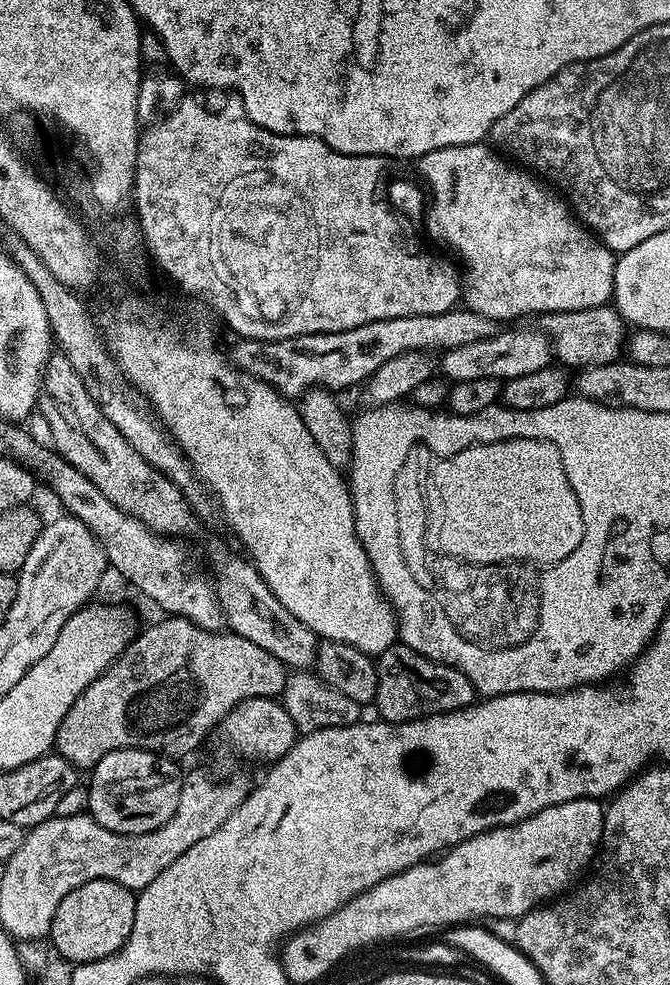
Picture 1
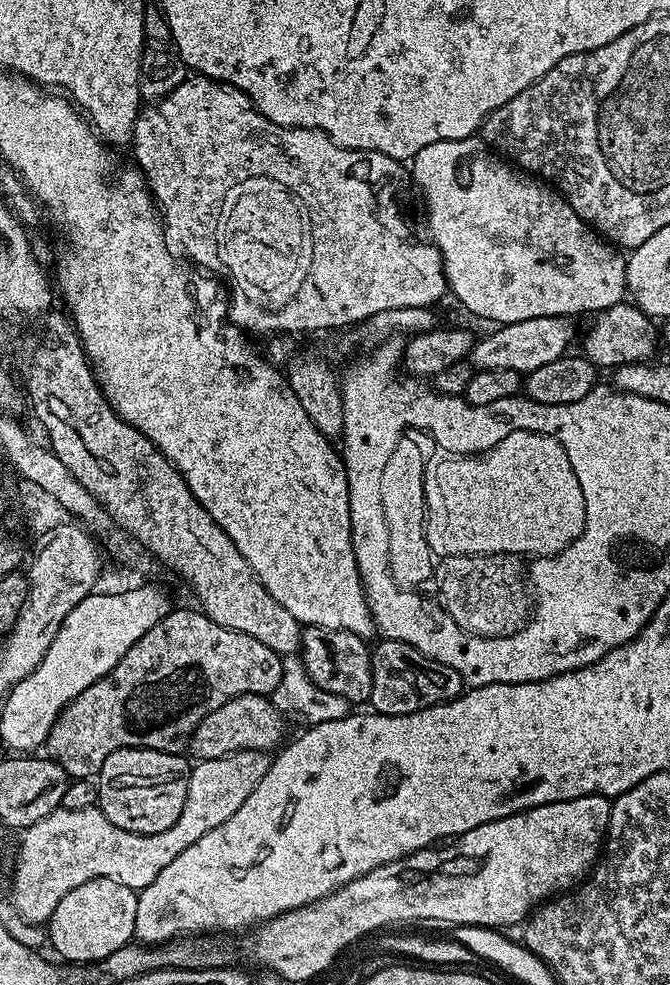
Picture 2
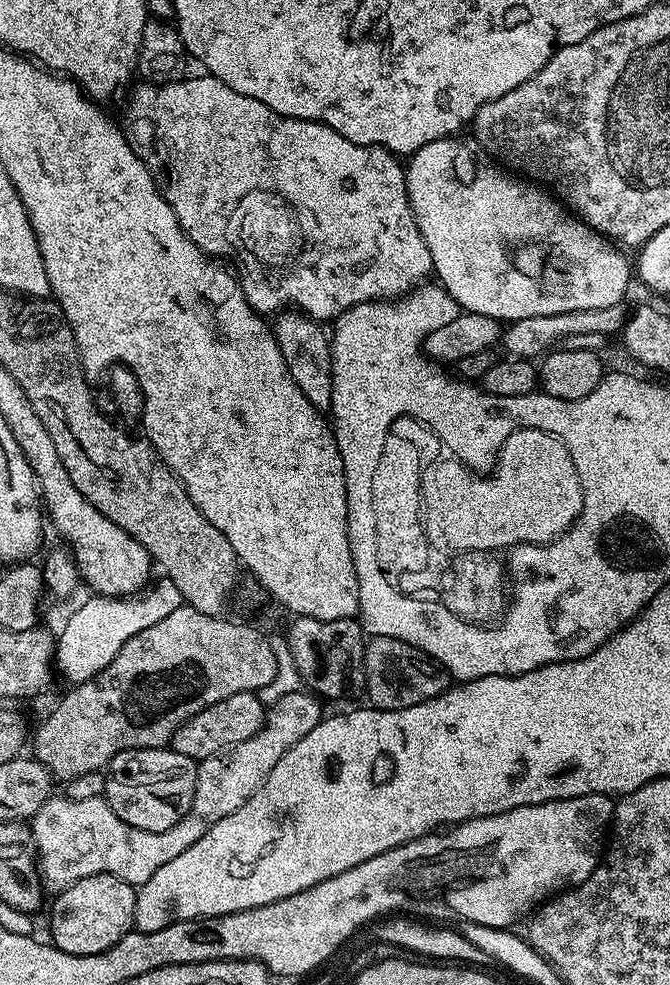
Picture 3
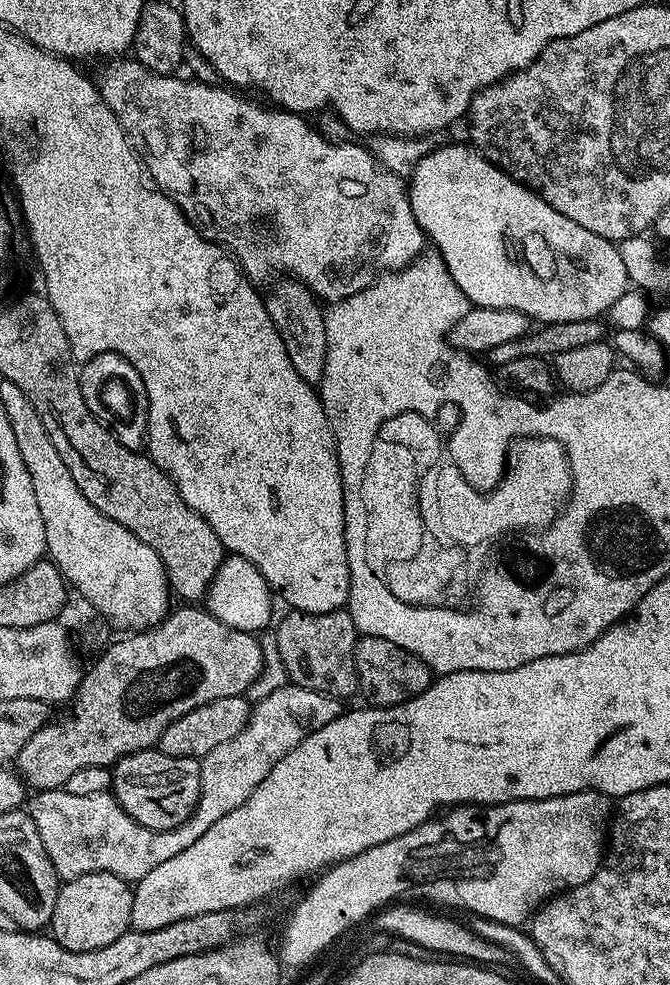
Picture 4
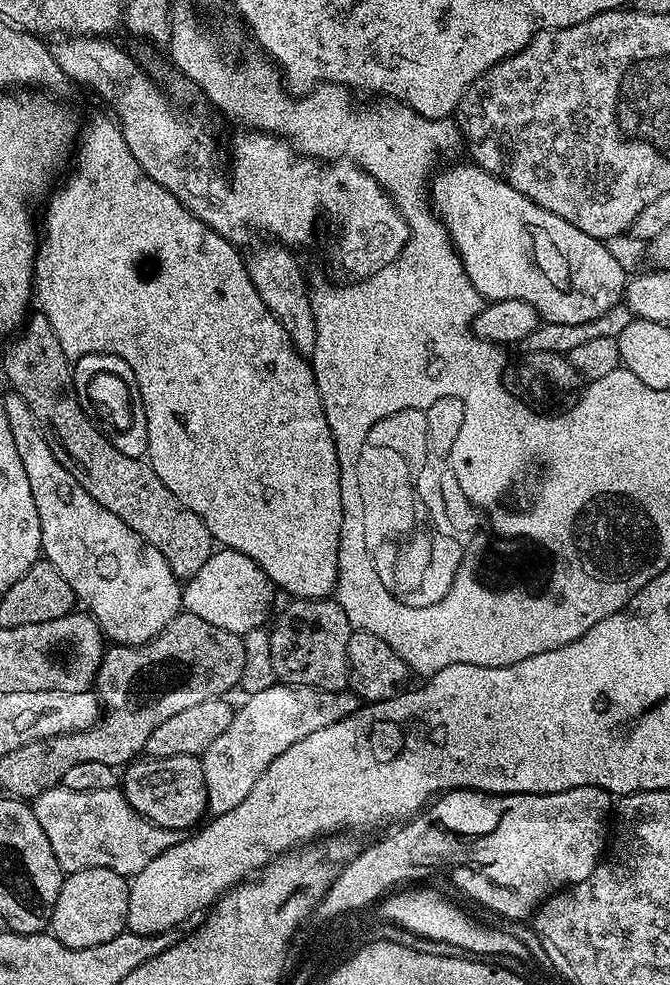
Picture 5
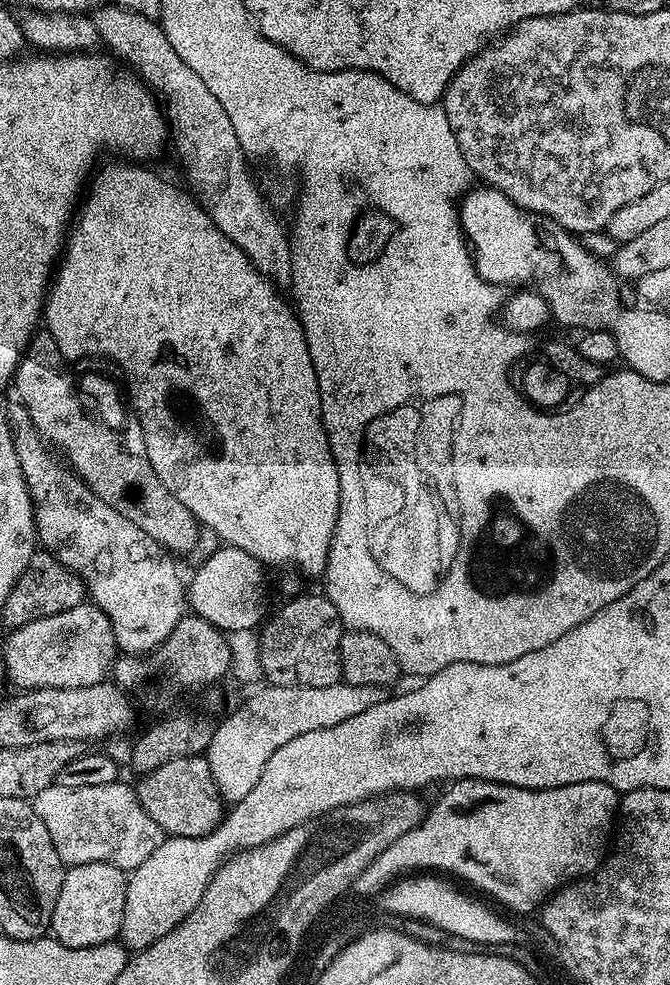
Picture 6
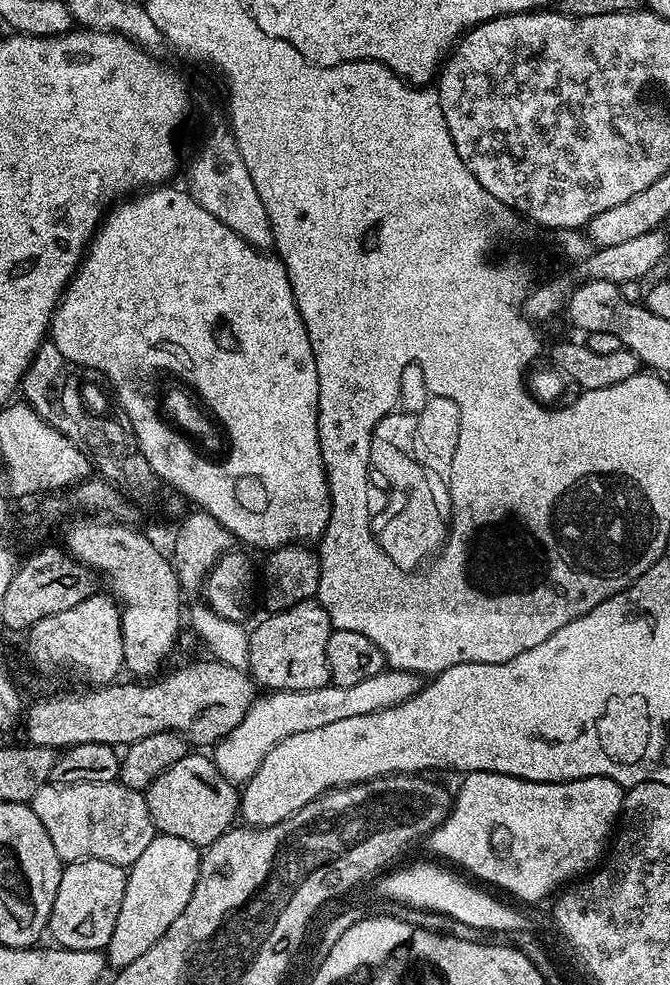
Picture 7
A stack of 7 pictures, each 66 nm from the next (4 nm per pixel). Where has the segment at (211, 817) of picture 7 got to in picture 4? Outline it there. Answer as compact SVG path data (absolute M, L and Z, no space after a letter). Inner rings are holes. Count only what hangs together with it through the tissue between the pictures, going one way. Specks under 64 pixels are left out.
M159 750L146 752L135 752L129 756L123 756L117 763L113 764L111 793L116 797L117 802L126 810L134 822L146 826L155 832L170 830L192 817L192 811L200 800L200 760L190 758L170 758Z

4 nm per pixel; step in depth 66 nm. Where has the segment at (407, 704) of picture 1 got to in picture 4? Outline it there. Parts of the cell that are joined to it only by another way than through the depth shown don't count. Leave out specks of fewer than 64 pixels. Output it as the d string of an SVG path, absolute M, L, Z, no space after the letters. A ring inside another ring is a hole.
M361 635L354 650L354 666L360 683L358 692L365 696L369 705L378 708L389 708L406 702L410 697L422 694L429 688L434 679L431 668L416 656L410 655L402 644L386 642L386 638Z

